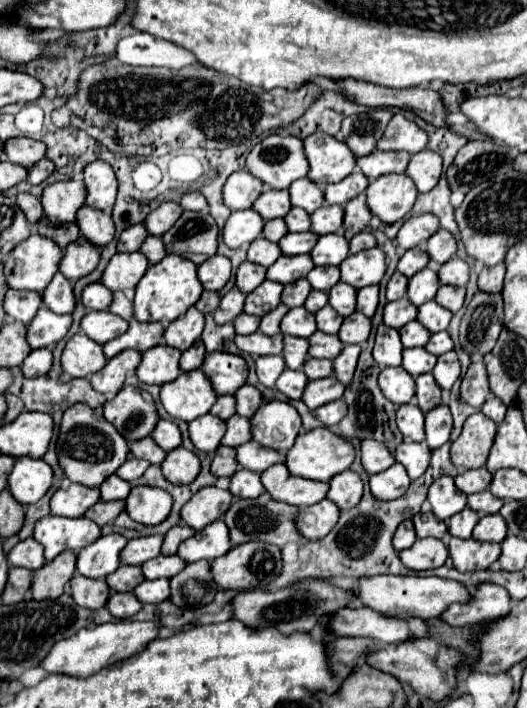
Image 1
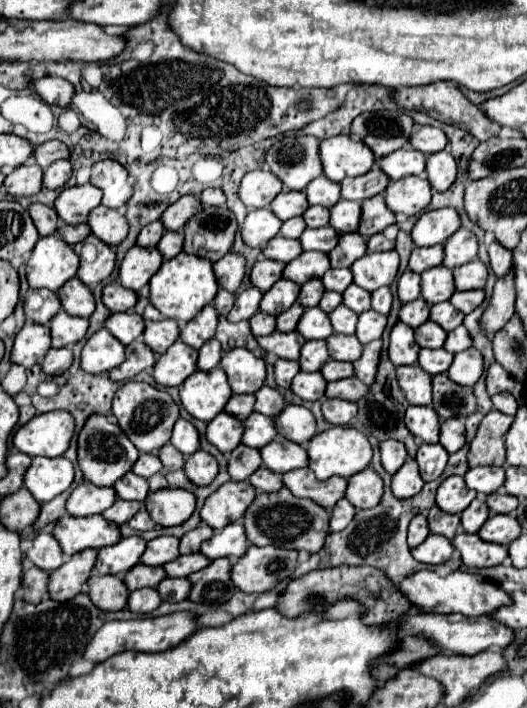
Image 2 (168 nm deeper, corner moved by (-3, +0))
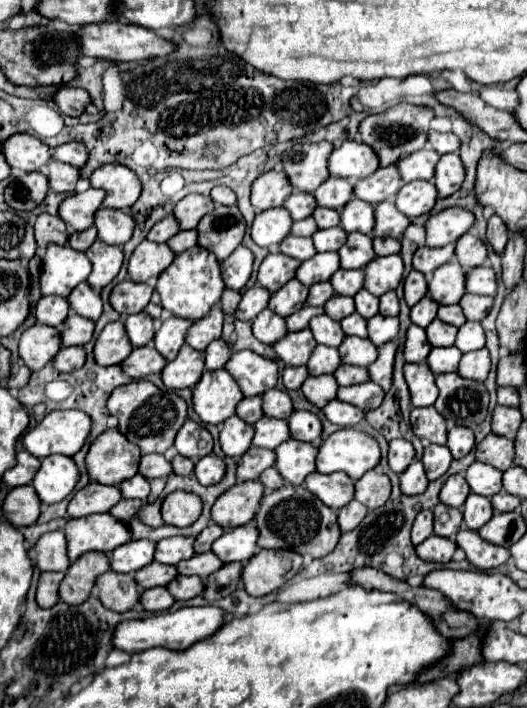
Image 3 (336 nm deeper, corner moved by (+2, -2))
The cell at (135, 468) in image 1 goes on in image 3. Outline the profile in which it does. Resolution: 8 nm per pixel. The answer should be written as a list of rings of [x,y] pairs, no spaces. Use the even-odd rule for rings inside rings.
[[[148,454],[148,456],[142,456],[142,460],[140,460],[140,474],[146,476],[148,480],[166,478],[172,474],[172,468],[170,468],[170,462],[166,460],[166,456]]]

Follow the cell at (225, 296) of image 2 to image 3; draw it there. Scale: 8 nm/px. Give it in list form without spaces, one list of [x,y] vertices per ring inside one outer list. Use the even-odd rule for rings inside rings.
[[[224,290],[222,300],[220,300],[224,314],[232,314],[238,308],[240,300],[242,300],[242,294],[240,292],[236,292],[236,290]]]

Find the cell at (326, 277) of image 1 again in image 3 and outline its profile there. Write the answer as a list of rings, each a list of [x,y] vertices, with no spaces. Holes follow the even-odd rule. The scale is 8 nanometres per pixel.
[[[338,270],[330,278],[336,294],[342,296],[356,296],[358,290],[364,288],[364,270]]]

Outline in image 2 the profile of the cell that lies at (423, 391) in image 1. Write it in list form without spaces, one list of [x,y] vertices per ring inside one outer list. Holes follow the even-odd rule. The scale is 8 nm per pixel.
[[[447,374],[433,376],[433,410],[441,420],[453,416],[469,416],[475,412],[475,396],[471,388],[457,386]]]

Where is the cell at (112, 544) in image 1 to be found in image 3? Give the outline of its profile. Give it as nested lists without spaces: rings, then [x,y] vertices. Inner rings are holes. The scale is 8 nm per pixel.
[[[130,540],[110,554],[110,568],[114,572],[138,572],[154,560],[154,550],[156,542],[152,540]]]

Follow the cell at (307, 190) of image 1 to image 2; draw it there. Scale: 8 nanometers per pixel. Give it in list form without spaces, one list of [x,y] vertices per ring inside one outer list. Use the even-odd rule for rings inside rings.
[[[319,176],[315,180],[311,180],[305,188],[305,194],[307,194],[307,202],[309,204],[319,204],[323,208],[331,208],[335,206],[335,202],[339,202],[341,198],[341,186],[327,180],[325,176]]]

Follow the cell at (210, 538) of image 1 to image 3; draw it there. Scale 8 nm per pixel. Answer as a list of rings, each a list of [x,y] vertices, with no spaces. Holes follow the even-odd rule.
[[[238,526],[234,530],[224,532],[214,544],[212,552],[222,558],[222,562],[248,562],[250,556],[258,552],[258,528],[254,526]]]

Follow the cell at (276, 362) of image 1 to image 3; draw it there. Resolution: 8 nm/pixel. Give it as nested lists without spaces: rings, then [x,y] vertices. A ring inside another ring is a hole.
[[[288,366],[288,368],[284,370],[284,374],[282,374],[282,380],[284,380],[284,386],[286,386],[288,390],[298,390],[308,376],[310,376],[310,374],[306,372],[306,366],[296,366],[296,368],[290,368],[290,366]]]

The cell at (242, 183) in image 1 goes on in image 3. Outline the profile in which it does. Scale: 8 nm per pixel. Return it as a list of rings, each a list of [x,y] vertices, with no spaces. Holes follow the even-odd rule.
[[[270,170],[258,176],[258,180],[252,184],[252,206],[256,212],[264,212],[268,208],[282,206],[290,194],[292,188],[286,174]]]

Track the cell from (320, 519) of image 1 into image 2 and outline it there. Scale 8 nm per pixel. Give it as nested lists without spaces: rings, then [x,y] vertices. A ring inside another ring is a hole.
[[[341,498],[341,500],[335,504],[335,508],[331,510],[329,532],[339,532],[339,530],[343,530],[343,528],[351,522],[353,516],[355,516],[355,508],[353,508],[345,498]]]

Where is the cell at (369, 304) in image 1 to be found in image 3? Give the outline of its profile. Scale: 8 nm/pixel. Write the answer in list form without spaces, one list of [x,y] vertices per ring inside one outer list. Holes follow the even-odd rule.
[[[386,292],[384,296],[380,296],[380,314],[382,316],[398,316],[400,312],[400,302],[396,292]]]

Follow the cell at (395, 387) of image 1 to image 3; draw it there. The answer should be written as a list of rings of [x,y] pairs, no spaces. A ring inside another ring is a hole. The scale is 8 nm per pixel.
[[[406,364],[404,376],[412,394],[414,406],[432,406],[438,398],[438,386],[434,384],[434,374],[428,370],[428,366],[422,364]]]

